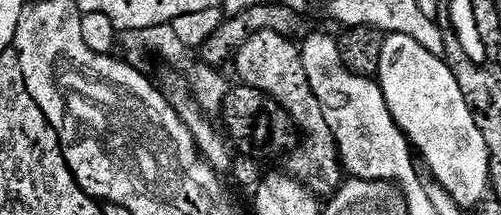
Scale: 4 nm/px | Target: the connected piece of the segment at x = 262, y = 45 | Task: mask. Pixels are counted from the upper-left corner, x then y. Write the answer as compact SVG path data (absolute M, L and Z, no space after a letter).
M258 32L250 36L250 40L236 51L235 66L240 73L239 81L243 85L269 94L288 112L295 129L304 133L304 146L297 145L287 155L287 173L317 196L335 194L345 181L346 174L340 164L340 151L336 149L330 124L326 124L326 116L322 116L322 104L318 104L318 96L314 96L314 88L310 88L310 80L306 80L306 68L302 68L300 46L293 39L279 35L278 32Z

